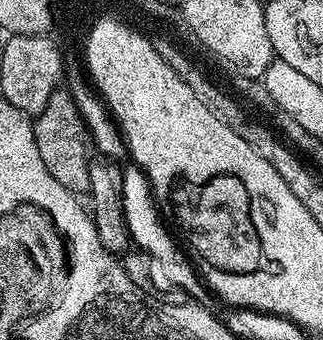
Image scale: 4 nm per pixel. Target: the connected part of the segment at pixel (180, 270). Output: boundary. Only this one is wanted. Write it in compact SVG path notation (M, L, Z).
M129 165L123 168L122 176L124 177L124 209L125 209L125 220L128 221L130 238L133 244L142 250L148 257L147 262L147 278L149 284L153 285L160 291L160 293L166 293L162 291L172 291L175 287L184 291L193 302L198 303L201 307L213 306L213 298L209 288L206 287L205 282L198 275L197 270L190 264L189 256L185 253L185 250L177 243L177 240L171 235L168 235L164 225L165 222L162 220L160 209L153 197L153 192L150 189L149 179L143 174L140 167L136 165Z

